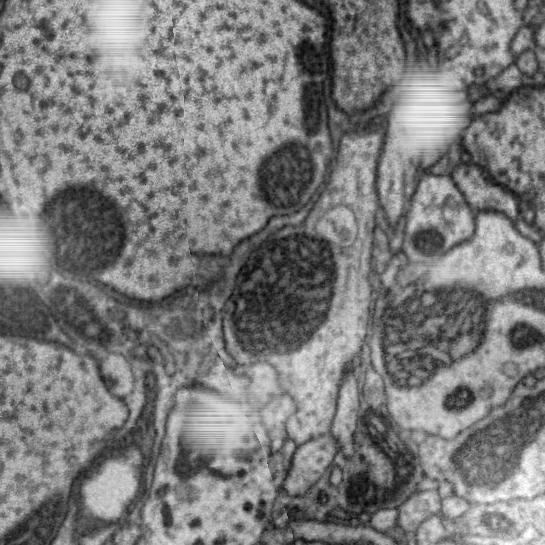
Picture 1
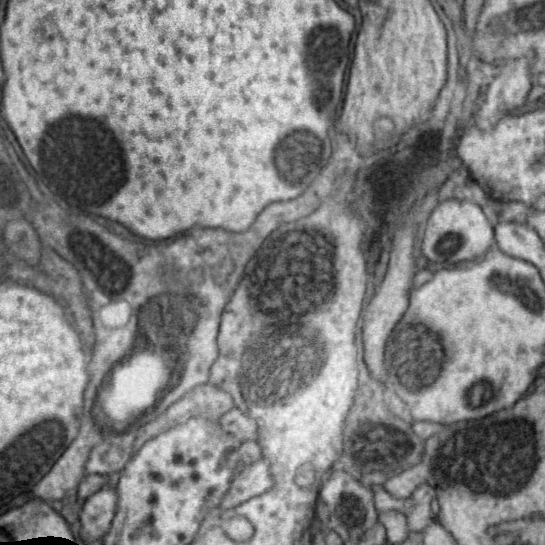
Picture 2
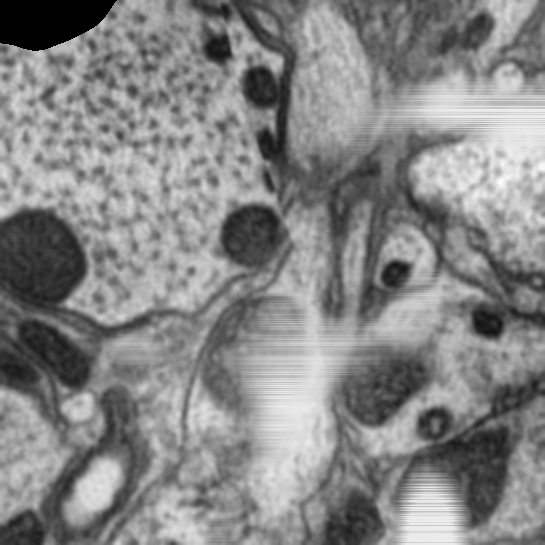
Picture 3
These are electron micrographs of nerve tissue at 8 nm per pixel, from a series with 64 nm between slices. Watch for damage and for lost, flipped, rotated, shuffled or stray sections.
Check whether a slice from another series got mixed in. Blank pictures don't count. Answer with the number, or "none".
none

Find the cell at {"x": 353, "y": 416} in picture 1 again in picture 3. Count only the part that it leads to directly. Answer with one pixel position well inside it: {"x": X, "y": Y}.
{"x": 315, "y": 509}

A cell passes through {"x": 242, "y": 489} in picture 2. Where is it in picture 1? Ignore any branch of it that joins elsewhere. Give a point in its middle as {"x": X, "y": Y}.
{"x": 311, "y": 460}

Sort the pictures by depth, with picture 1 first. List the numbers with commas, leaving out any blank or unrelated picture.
1, 3, 2

